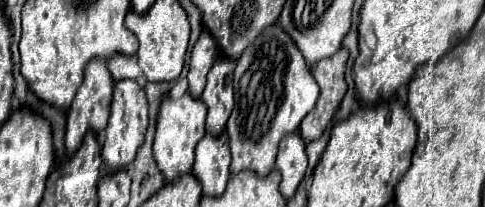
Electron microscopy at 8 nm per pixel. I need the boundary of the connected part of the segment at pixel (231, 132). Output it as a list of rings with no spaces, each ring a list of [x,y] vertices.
[[[273,24],[269,28],[265,28],[267,32],[263,32],[237,60],[237,68],[235,68],[235,108],[227,120],[227,136],[229,136],[229,144],[231,144],[231,172],[243,172],[243,170],[251,170],[259,176],[265,176],[273,170],[275,164],[275,156],[277,156],[277,146],[279,140],[289,134],[289,132],[297,132],[301,120],[305,114],[311,112],[313,104],[317,102],[319,96],[319,86],[313,80],[311,68],[305,62],[305,56],[301,54],[301,50],[297,48],[297,44],[291,40],[291,36],[287,32],[283,32],[283,28],[279,24]]]

